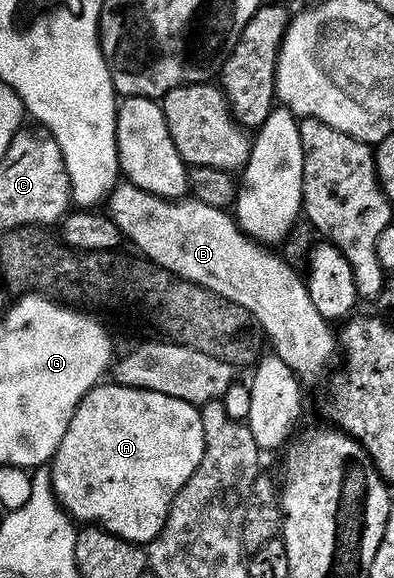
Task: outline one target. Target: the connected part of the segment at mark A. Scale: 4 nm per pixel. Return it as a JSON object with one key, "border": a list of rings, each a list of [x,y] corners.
{"border":[[[100,384],[88,392],[85,400],[77,408],[73,420],[69,424],[69,432],[65,432],[65,440],[61,440],[61,448],[55,453],[55,461],[50,463],[51,483],[55,488],[60,506],[79,524],[94,524],[116,534],[121,540],[134,542],[136,546],[146,547],[157,540],[157,536],[165,528],[169,514],[177,496],[189,484],[189,480],[197,472],[201,460],[205,456],[206,438],[205,424],[200,407],[189,404],[185,400],[173,400],[173,396],[161,396],[161,392],[138,390],[118,384]]]}

